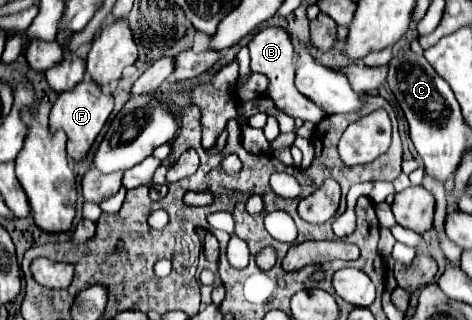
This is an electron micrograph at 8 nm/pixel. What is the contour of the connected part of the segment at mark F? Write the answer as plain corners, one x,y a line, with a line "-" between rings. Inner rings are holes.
88,77
84,81
80,81
72,91
58,95
58,99
50,111
50,127
52,127
52,131
62,129
68,135
68,157
72,157
74,161
82,161
88,155
88,151
94,145
98,133
102,131
108,115
112,113
112,107
114,107
112,95
106,95
102,91
102,87
96,87
94,81
90,81

